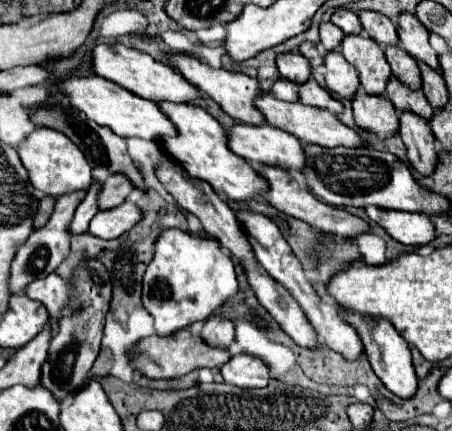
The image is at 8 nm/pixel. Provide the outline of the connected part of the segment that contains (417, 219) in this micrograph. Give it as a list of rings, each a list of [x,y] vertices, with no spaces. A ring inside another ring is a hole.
[[[365,207],[371,221],[387,229],[387,233],[405,245],[427,245],[435,235],[435,225],[425,213],[391,211],[379,207]]]

